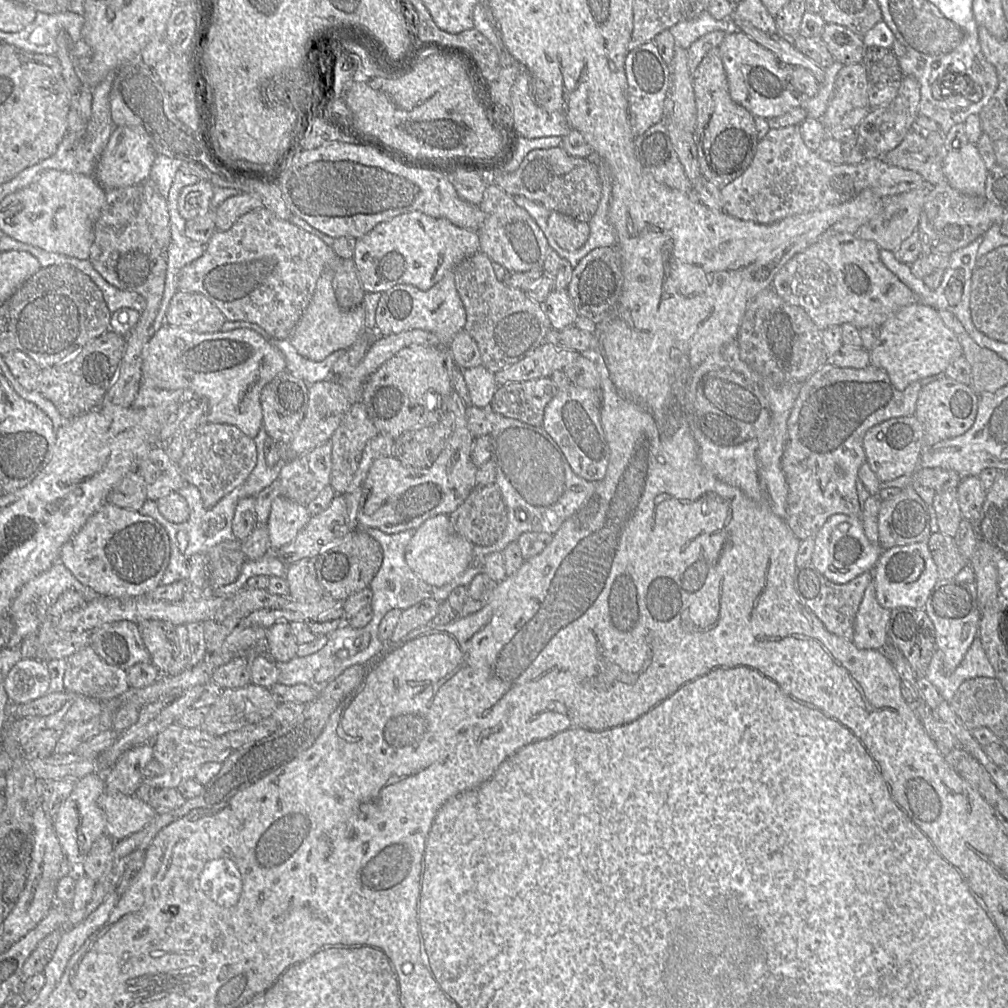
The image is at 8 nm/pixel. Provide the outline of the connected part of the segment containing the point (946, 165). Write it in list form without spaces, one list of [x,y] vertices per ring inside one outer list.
[[[969,142],[959,150],[945,152],[942,167],[952,188],[966,195],[984,196],[988,170],[976,145]]]

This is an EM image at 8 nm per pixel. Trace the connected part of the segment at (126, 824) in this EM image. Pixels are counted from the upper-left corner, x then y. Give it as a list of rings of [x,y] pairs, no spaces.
[[[105,789],[98,798],[105,816],[105,835],[114,842],[140,831],[156,816],[155,811],[134,795]]]

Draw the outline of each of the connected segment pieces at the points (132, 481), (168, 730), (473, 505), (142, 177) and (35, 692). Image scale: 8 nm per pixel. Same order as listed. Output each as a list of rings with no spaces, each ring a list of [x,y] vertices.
[[[138,472],[128,473],[106,498],[107,503],[138,512],[146,500],[145,483]]]
[[[171,724],[161,731],[153,744],[153,759],[159,762],[161,774],[144,778],[142,784],[155,789],[176,788],[182,781],[194,778],[199,767],[207,762],[223,763],[232,749],[225,743],[225,737],[214,736],[201,728],[184,728]]]
[[[496,483],[473,488],[448,516],[455,533],[479,546],[494,544],[507,525],[506,505]]]
[[[115,126],[98,160],[94,178],[104,190],[142,185],[150,178],[156,156],[151,139],[142,127]]]
[[[21,659],[8,672],[3,687],[11,705],[21,705],[48,693],[50,674],[45,662]]]

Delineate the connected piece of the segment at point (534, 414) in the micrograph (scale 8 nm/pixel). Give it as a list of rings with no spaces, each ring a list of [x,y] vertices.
[[[550,377],[499,385],[488,409],[505,417],[542,426],[547,404],[558,393]]]

